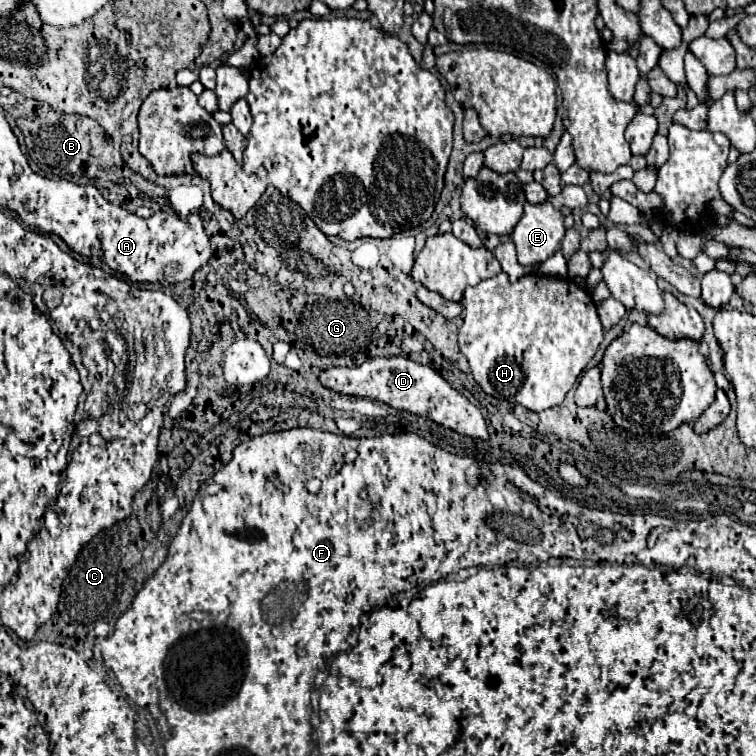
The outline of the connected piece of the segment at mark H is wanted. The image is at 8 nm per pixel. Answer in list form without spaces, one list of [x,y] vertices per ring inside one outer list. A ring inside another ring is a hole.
[[[498,273],[468,287],[462,303],[464,323],[460,327],[460,351],[466,355],[476,383],[488,395],[518,403],[528,411],[546,411],[560,405],[604,339],[604,329],[590,293],[568,277],[530,273],[510,283],[508,275]]]

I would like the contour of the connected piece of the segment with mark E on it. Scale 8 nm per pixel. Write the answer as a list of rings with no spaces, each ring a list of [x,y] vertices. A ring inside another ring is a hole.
[[[550,201],[536,205],[524,203],[524,215],[510,237],[516,245],[520,265],[544,263],[556,249],[560,249],[564,237],[564,215],[554,209]]]

